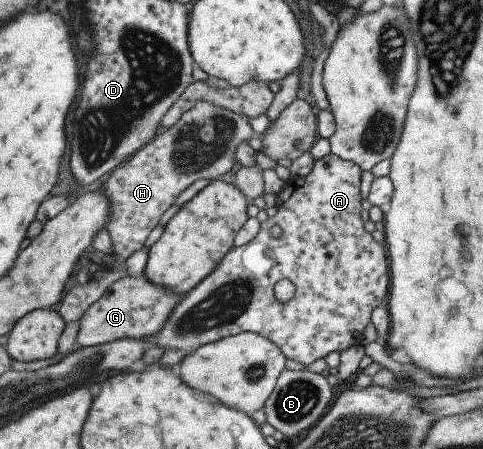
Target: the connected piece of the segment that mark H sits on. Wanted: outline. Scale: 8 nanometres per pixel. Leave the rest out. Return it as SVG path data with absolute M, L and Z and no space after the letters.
M200 101L190 110L183 112L180 118L166 132L158 134L141 146L123 166L117 166L109 173L103 184L103 192L108 201L108 218L105 224L110 237L111 254L114 263L106 267L108 276L98 277L84 284L74 286L62 296L57 304L57 313L64 324L77 322L81 314L110 286L114 281L123 279L127 274L124 261L140 247L152 228L158 224L162 212L194 180L205 178L214 180L228 172L235 158L236 147L248 141L254 132L248 123L248 117Z

